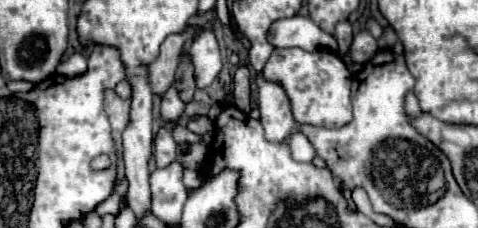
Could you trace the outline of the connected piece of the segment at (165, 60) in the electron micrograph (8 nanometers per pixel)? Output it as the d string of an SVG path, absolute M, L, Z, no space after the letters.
M188 26L186 30L182 30L178 34L166 36L166 40L162 42L158 60L154 60L150 64L150 86L156 94L164 94L170 88L170 84L174 82L174 72L178 66L180 50L186 40L194 38L194 34L196 34L196 28Z

